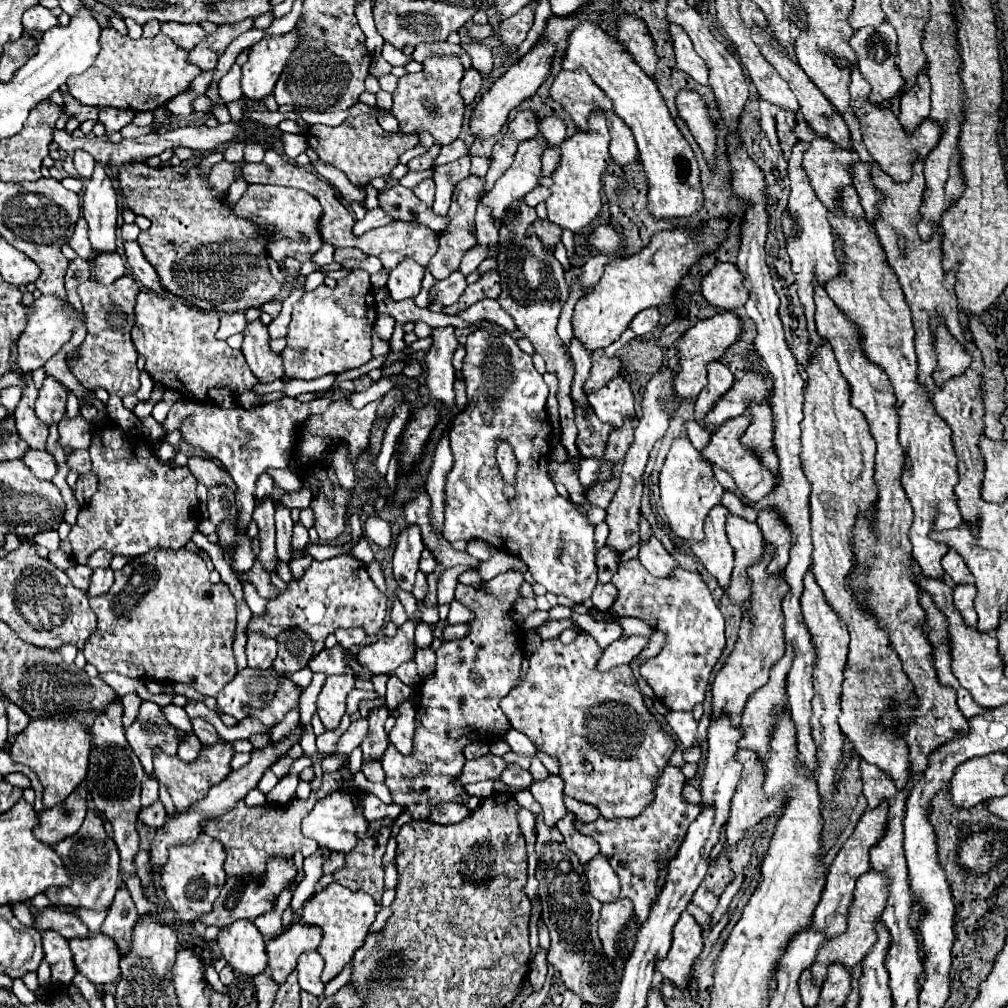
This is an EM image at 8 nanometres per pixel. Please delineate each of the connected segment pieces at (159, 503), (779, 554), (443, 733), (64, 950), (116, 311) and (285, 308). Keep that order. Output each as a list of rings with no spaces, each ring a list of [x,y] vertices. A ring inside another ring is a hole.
[[[110,423],[92,437],[90,445],[90,459],[92,471],[98,473],[100,489],[94,493],[90,505],[80,511],[76,525],[72,527],[68,541],[72,543],[72,557],[78,565],[88,565],[88,557],[98,551],[106,549],[114,555],[144,555],[150,549],[180,549],[184,547],[200,521],[198,497],[196,497],[196,477],[188,471],[188,467],[172,467],[162,465],[158,455],[154,453],[152,445],[146,441],[130,439],[124,429]]]
[[[758,511],[760,529],[764,529],[764,541],[774,547],[774,557],[768,565],[768,573],[778,573],[788,563],[790,551],[790,527],[774,511]]]
[[[508,571],[502,573],[482,585],[482,589],[474,589],[470,585],[458,583],[456,587],[456,599],[470,607],[476,613],[476,619],[470,625],[470,633],[464,639],[458,641],[446,641],[440,645],[436,651],[436,671],[432,677],[424,679],[420,685],[420,709],[416,711],[416,735],[414,735],[414,753],[412,755],[402,755],[396,751],[394,745],[388,745],[384,757],[382,757],[382,767],[386,771],[386,787],[392,793],[394,803],[404,805],[406,813],[410,813],[414,819],[426,819],[430,815],[430,809],[436,807],[444,799],[454,799],[462,797],[462,803],[468,799],[464,793],[464,787],[456,781],[462,765],[464,765],[464,755],[462,749],[476,741],[488,741],[490,735],[504,735],[510,729],[510,723],[506,715],[500,709],[500,699],[510,693],[512,685],[518,681],[520,675],[520,665],[524,659],[524,643],[522,643],[522,629],[520,625],[512,619],[512,607],[514,601],[520,597],[520,585],[524,583],[524,577],[520,571]]]
[[[50,929],[42,933],[42,945],[44,945],[44,959],[52,969],[52,985],[56,987],[70,985],[78,969],[74,969],[74,959],[68,947],[68,939]]]
[[[124,275],[110,285],[100,283],[82,283],[78,287],[78,297],[84,305],[84,315],[88,323],[88,337],[80,345],[80,357],[70,361],[70,371],[76,379],[90,391],[102,387],[110,395],[134,395],[140,389],[138,381],[138,351],[134,349],[130,329],[134,327],[134,305],[136,295],[140,293],[140,285],[136,280]]]
[[[303,286],[293,289],[289,297],[282,302],[280,315],[267,326],[271,340],[286,337],[293,306],[305,294],[304,288]]]

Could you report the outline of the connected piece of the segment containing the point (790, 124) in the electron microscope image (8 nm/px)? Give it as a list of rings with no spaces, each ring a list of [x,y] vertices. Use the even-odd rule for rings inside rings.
[[[786,109],[776,111],[776,133],[778,133],[778,141],[780,141],[780,149],[782,149],[784,157],[790,155],[790,149],[796,143],[794,125],[796,125],[796,113],[790,113]]]

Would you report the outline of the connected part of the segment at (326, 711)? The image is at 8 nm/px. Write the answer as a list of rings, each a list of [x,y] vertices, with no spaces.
[[[350,673],[338,677],[326,677],[324,687],[318,695],[318,715],[326,731],[338,729],[346,713],[346,697],[354,689],[354,677]]]

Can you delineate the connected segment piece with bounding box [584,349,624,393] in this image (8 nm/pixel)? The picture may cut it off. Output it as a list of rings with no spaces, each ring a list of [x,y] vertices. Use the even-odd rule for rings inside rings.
[[[604,349],[590,351],[592,357],[592,367],[588,373],[588,379],[584,381],[584,393],[592,393],[594,389],[602,389],[610,377],[620,377],[624,375],[624,365],[620,357],[606,357]]]

